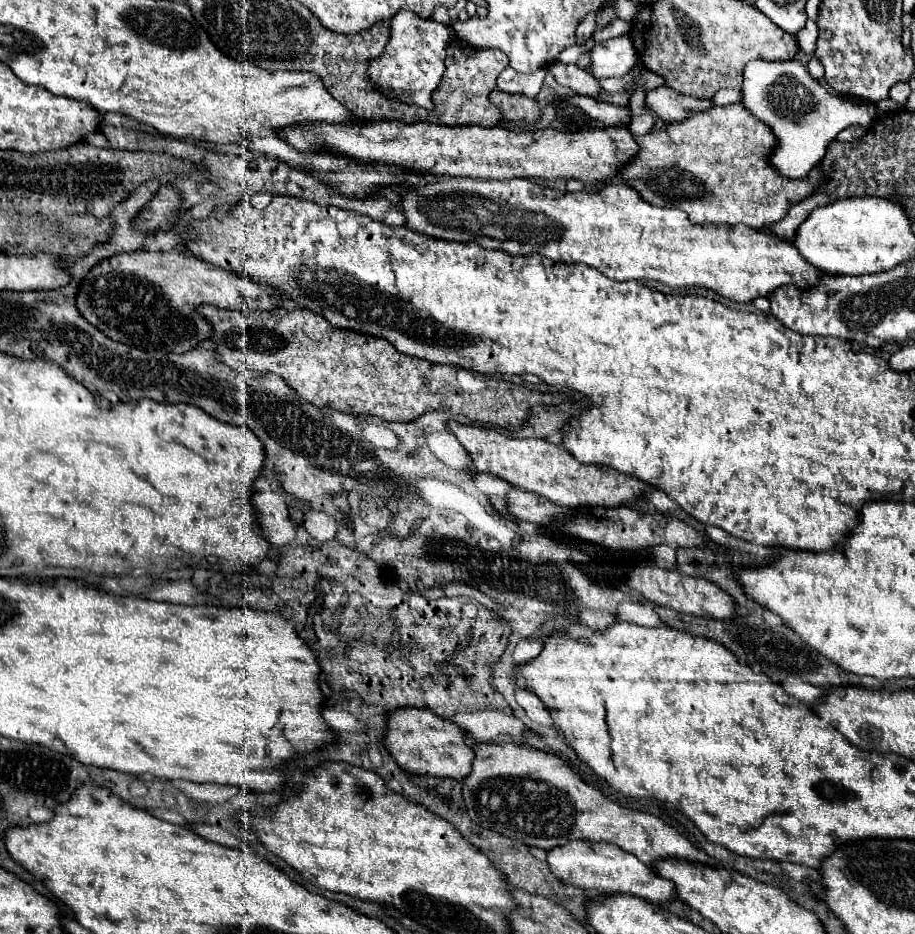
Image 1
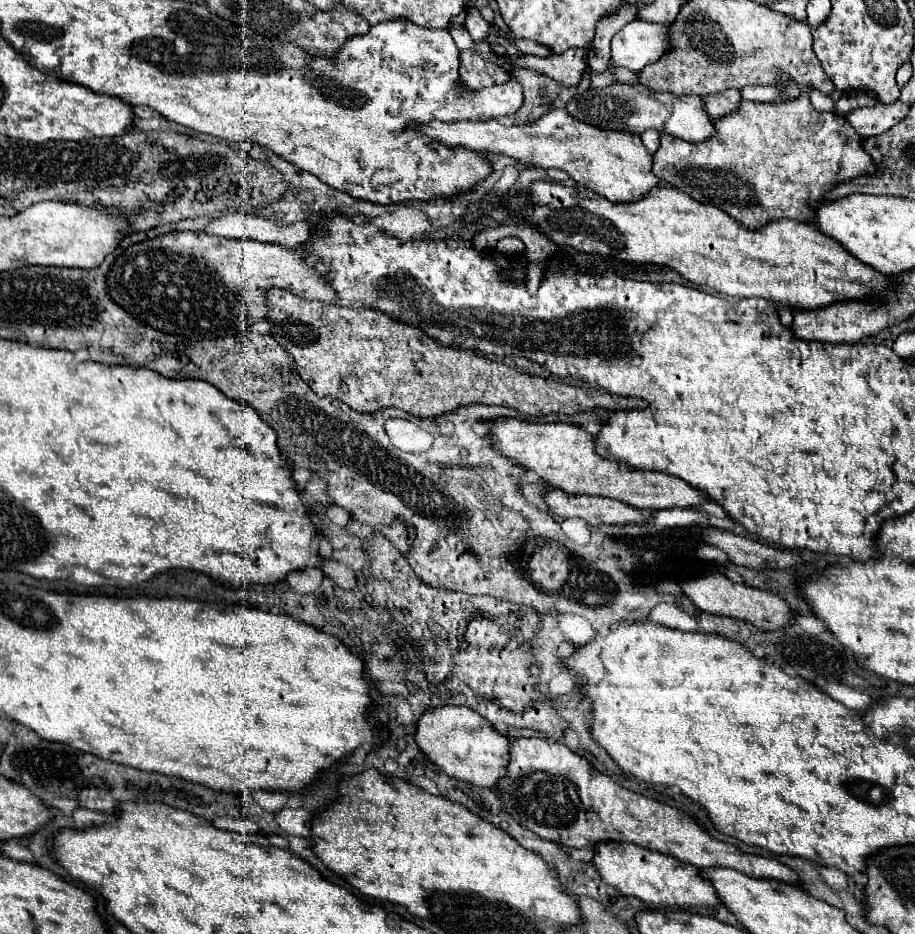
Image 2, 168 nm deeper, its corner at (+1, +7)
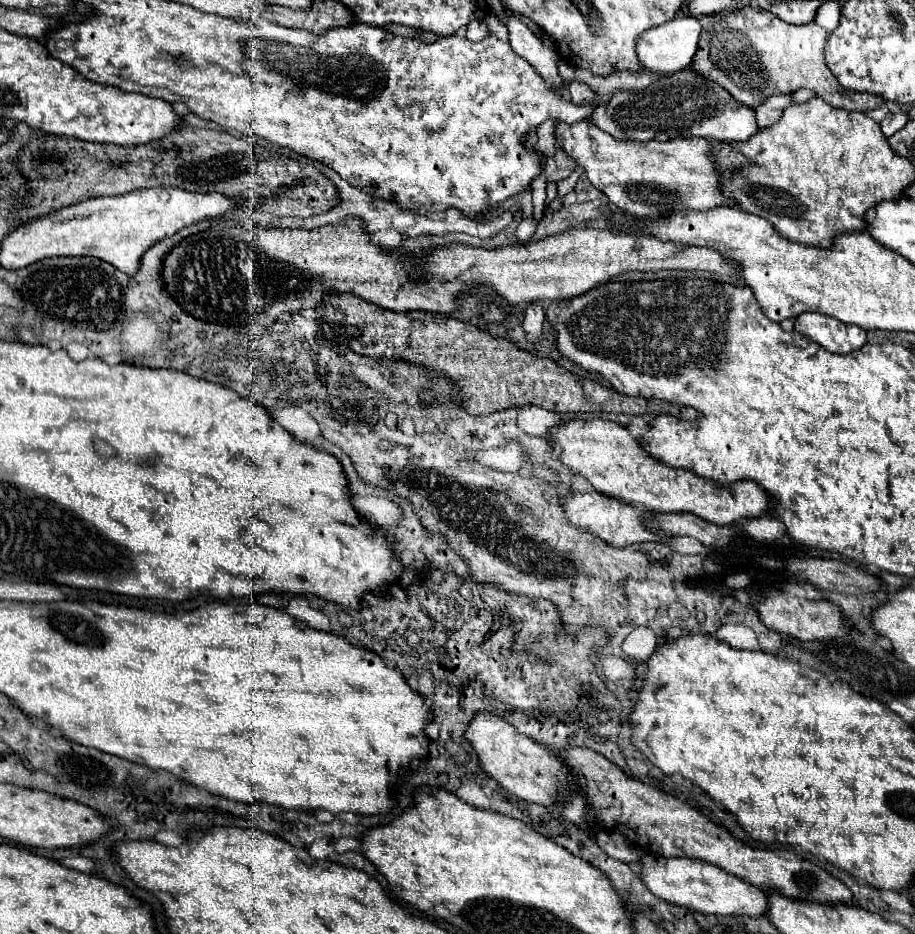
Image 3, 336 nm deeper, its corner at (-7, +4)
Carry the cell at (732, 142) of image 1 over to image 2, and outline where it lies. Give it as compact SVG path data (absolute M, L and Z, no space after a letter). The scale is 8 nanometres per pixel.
M806 86L794 102L746 102L738 106L738 114L726 114L722 120L714 120L716 134L704 142L690 144L666 132L660 132L660 148L654 152L652 170L664 186L678 188L680 192L696 198L702 204L714 204L750 230L760 228L764 222L792 218L800 222L812 222L814 212L820 206L820 198L832 186L874 172L872 158L862 150L862 138L856 134L846 118L834 112L818 112L810 104L812 86Z

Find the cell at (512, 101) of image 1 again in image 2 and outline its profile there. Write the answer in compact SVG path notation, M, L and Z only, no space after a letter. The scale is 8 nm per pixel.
M472 50L460 52L460 80L472 88L472 90L484 90L486 86L494 84L506 84L510 80L510 74L486 60L482 60Z

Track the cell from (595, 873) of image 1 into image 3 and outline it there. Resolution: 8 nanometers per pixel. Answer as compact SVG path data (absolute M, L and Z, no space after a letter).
M646 855L640 861L642 865L642 881L646 887L660 899L686 907L696 913L706 915L746 915L746 917L766 917L768 913L768 893L734 877L716 865L708 865L698 859L688 857L656 857Z

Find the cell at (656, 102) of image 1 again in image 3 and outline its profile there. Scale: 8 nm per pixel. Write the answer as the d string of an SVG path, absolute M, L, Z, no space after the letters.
M772 95L768 97L760 107L756 107L756 119L758 119L758 125L764 129L764 127L770 127L774 125L780 117L782 117L782 111L786 107L790 107L794 101L790 95Z

